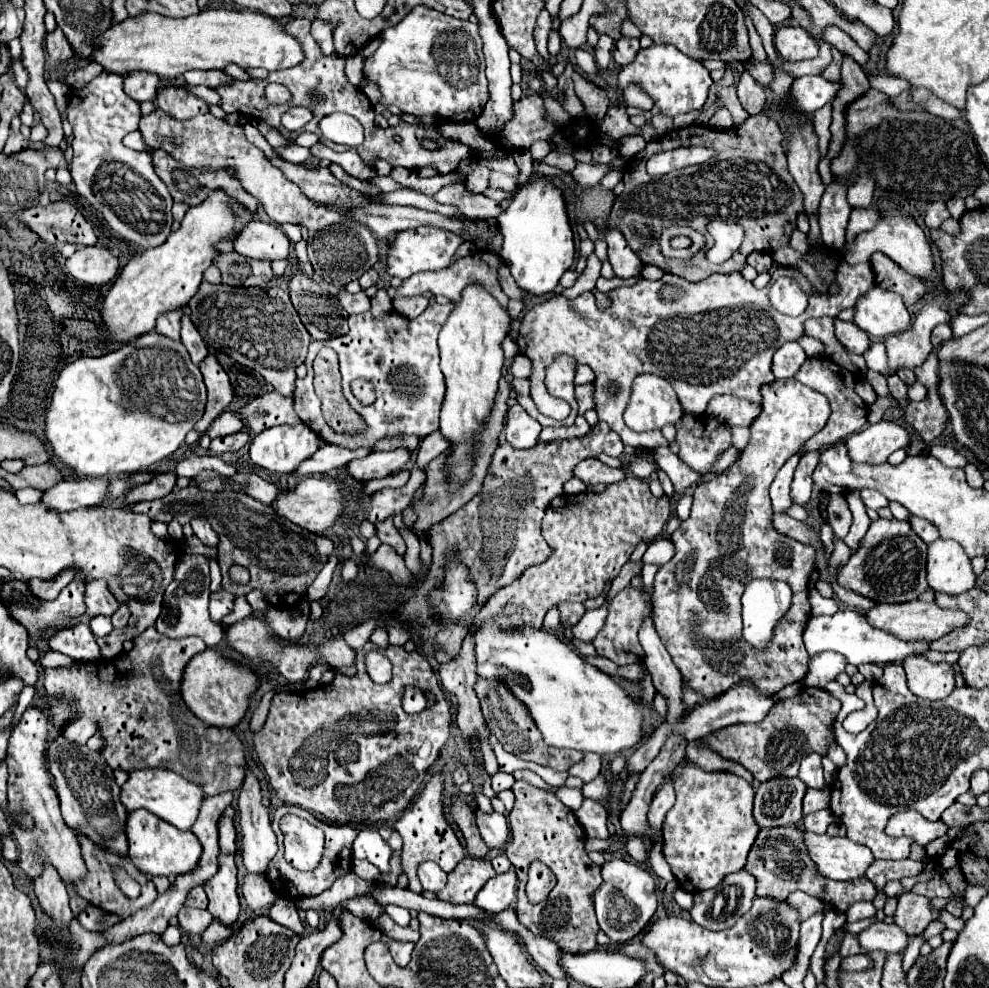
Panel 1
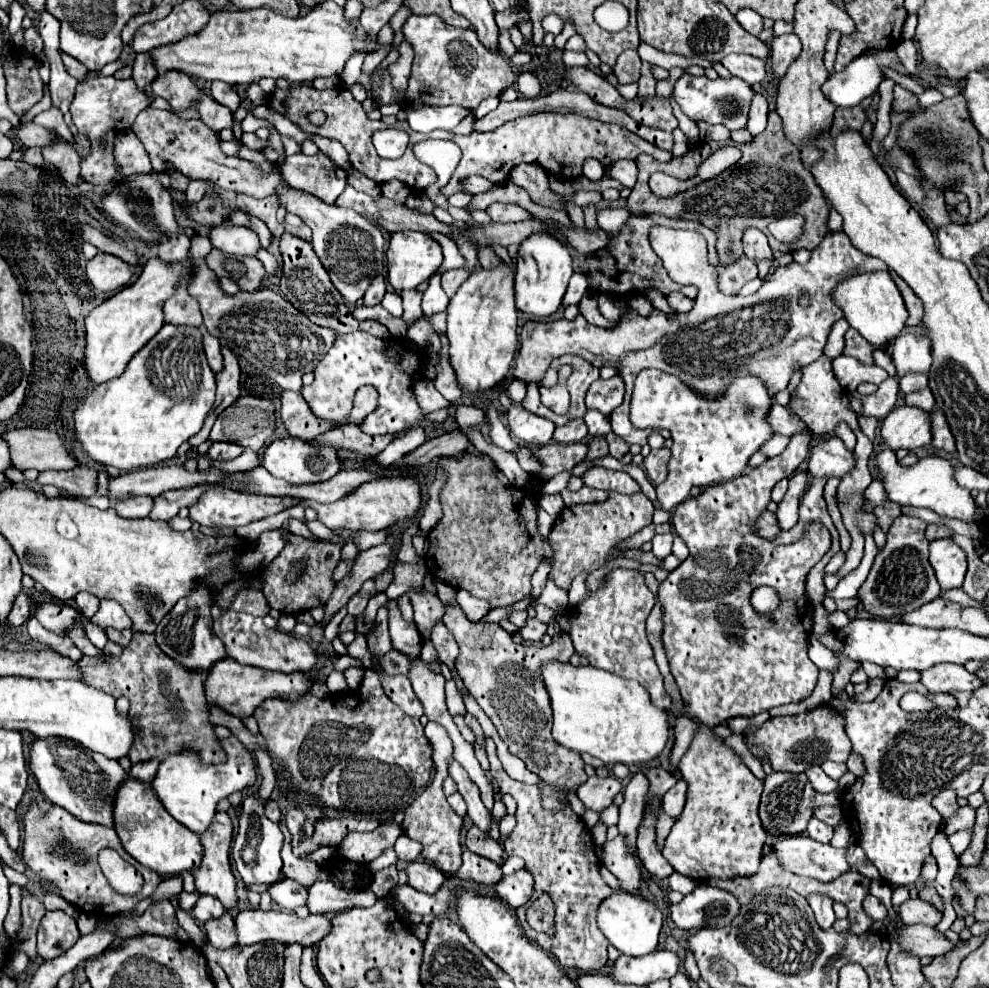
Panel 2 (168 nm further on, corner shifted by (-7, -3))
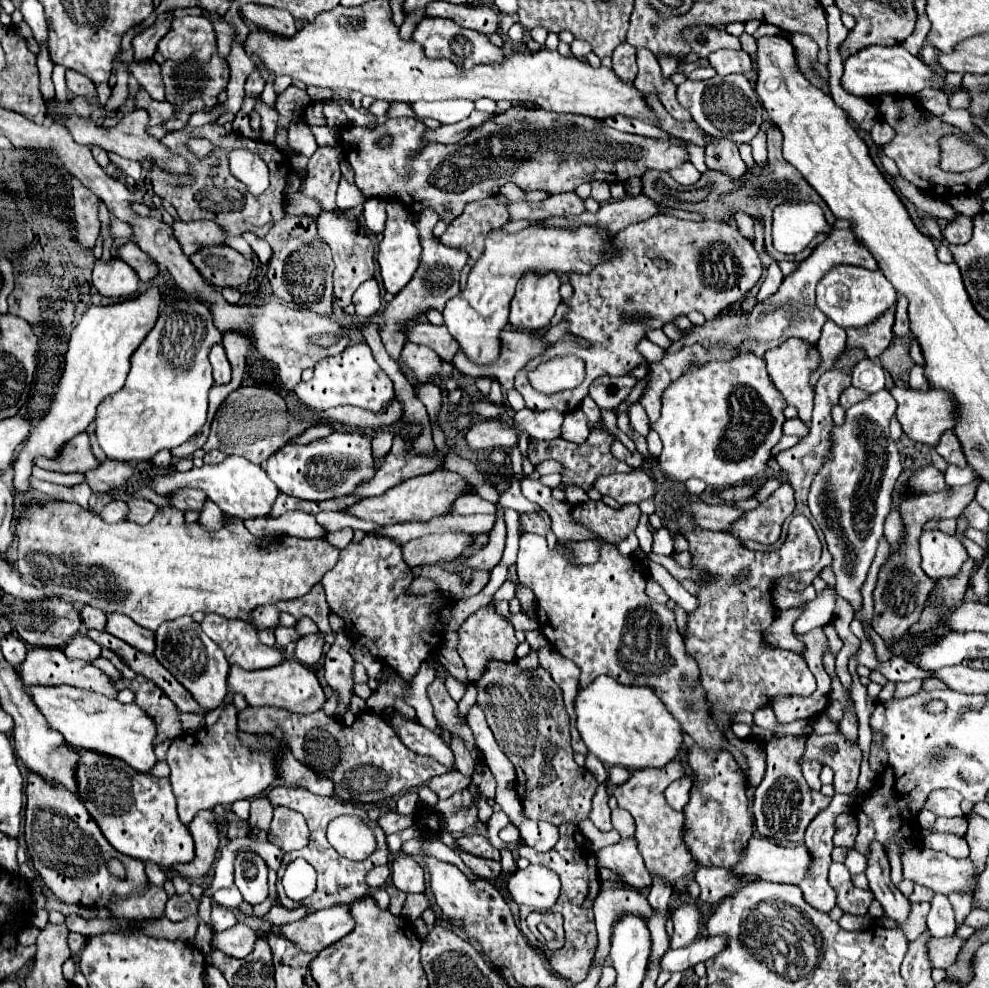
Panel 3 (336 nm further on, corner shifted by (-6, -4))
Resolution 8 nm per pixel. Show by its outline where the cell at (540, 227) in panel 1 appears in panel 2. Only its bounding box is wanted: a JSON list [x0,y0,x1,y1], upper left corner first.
[516,230,574,318]

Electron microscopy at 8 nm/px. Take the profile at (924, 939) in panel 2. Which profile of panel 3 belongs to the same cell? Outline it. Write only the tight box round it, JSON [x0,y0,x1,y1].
[929,935,965,969]

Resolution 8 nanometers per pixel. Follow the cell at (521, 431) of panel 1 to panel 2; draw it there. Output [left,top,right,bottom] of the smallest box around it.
[508,404,554,446]

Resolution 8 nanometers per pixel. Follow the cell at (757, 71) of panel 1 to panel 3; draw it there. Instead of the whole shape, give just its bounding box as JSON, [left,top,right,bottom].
[707,49,753,75]

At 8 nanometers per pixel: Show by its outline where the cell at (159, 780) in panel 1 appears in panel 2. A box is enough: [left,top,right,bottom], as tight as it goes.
[150,736,256,834]

